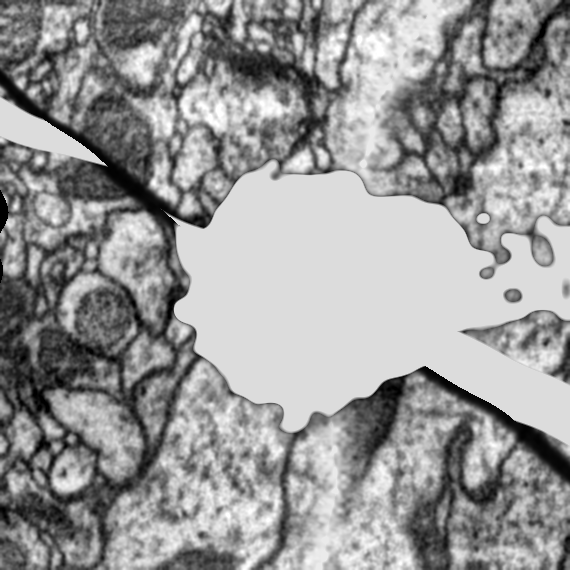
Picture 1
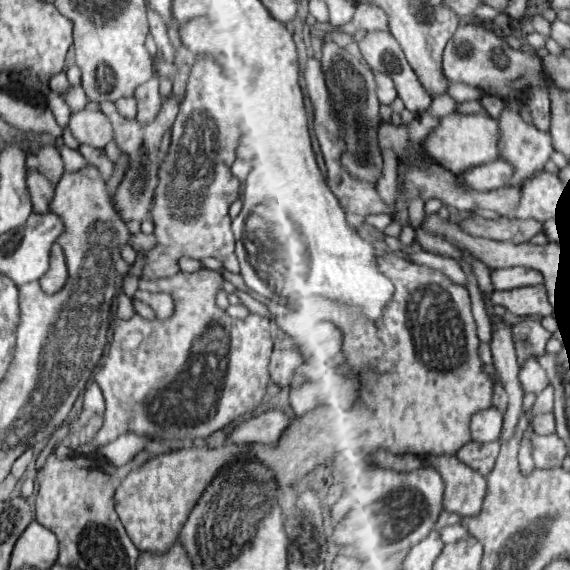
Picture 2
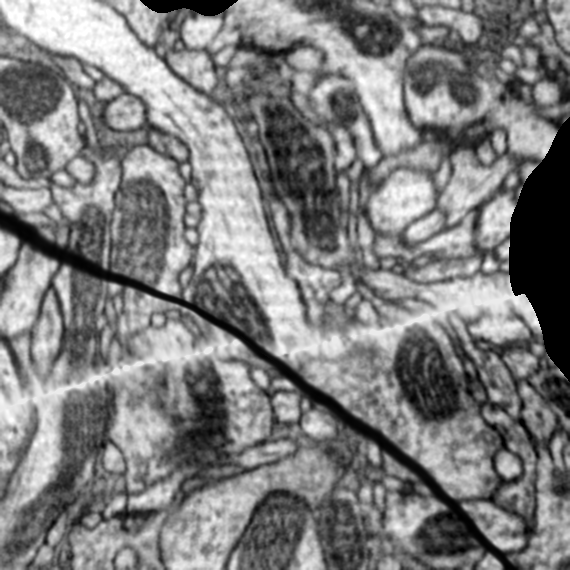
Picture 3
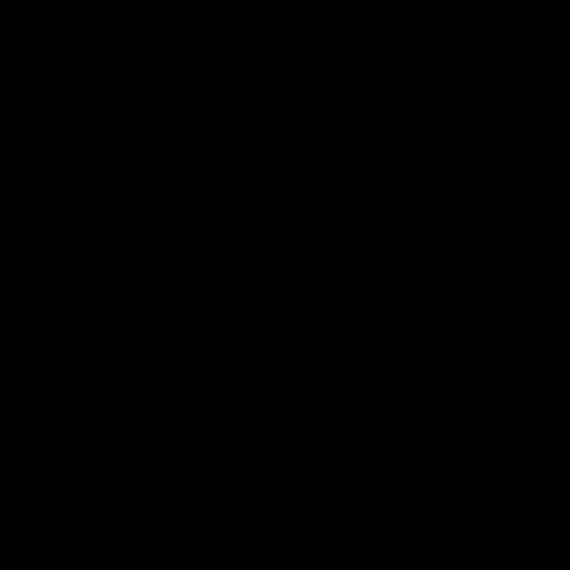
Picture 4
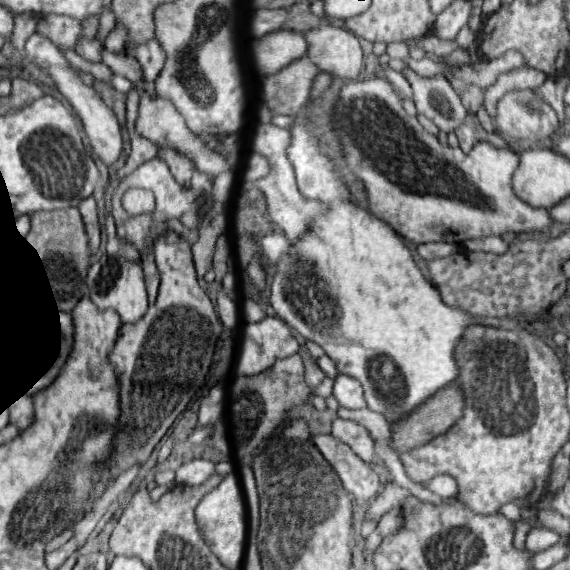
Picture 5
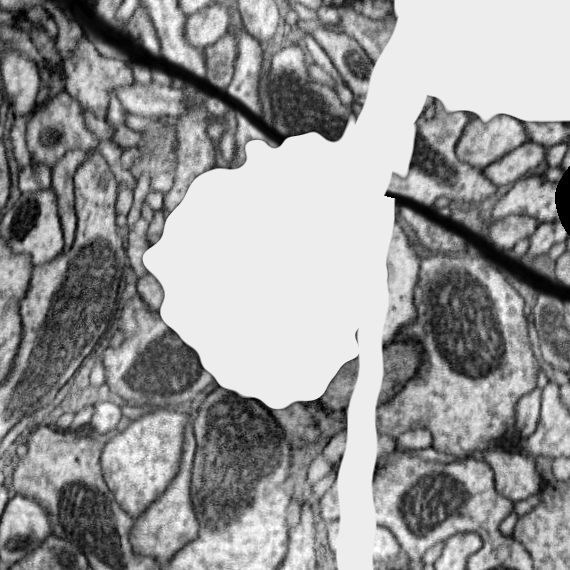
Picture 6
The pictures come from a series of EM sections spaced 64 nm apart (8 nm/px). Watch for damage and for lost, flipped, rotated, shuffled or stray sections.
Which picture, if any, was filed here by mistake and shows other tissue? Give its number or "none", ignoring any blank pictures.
1

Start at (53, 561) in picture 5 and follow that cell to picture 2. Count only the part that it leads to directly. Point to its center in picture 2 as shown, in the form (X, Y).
(2, 493)

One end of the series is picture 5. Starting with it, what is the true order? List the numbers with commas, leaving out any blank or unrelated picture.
5, 6, 2, 3

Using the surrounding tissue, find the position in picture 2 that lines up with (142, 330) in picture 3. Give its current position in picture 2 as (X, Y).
(169, 277)

